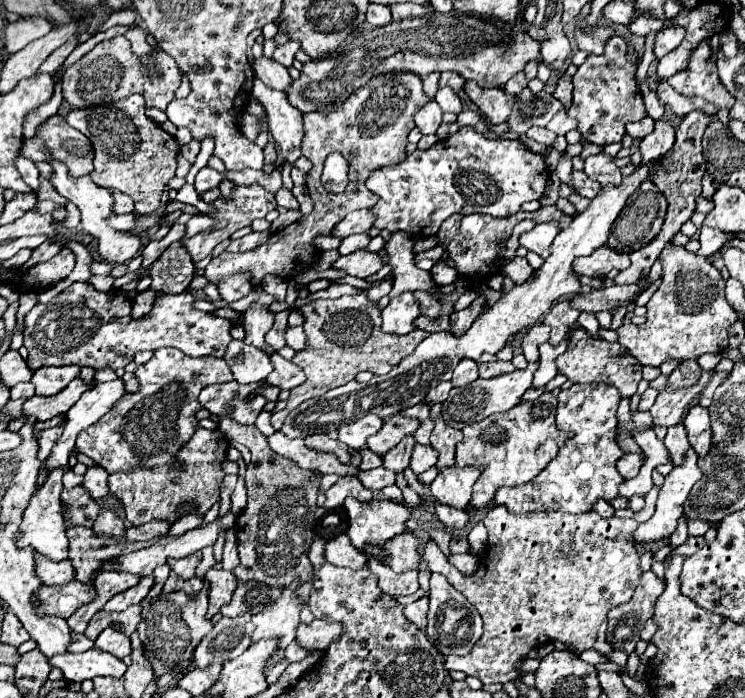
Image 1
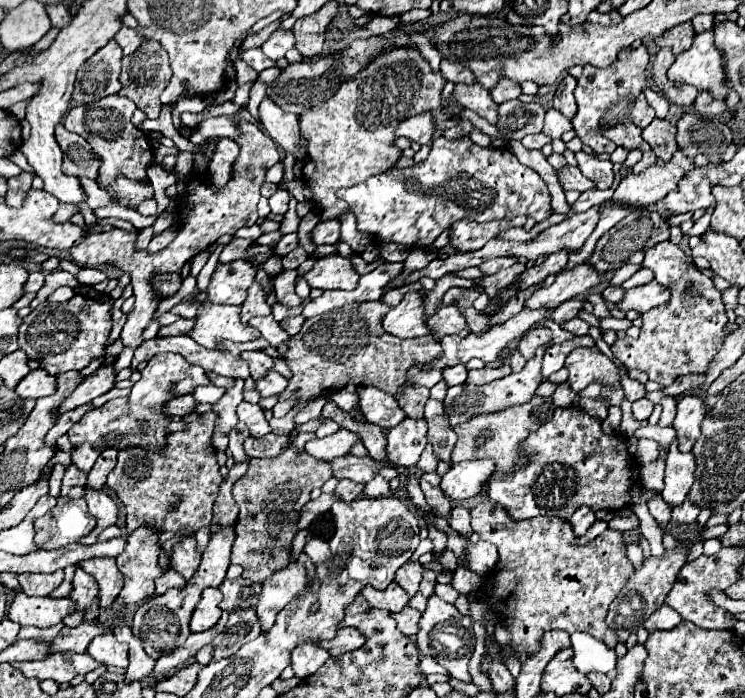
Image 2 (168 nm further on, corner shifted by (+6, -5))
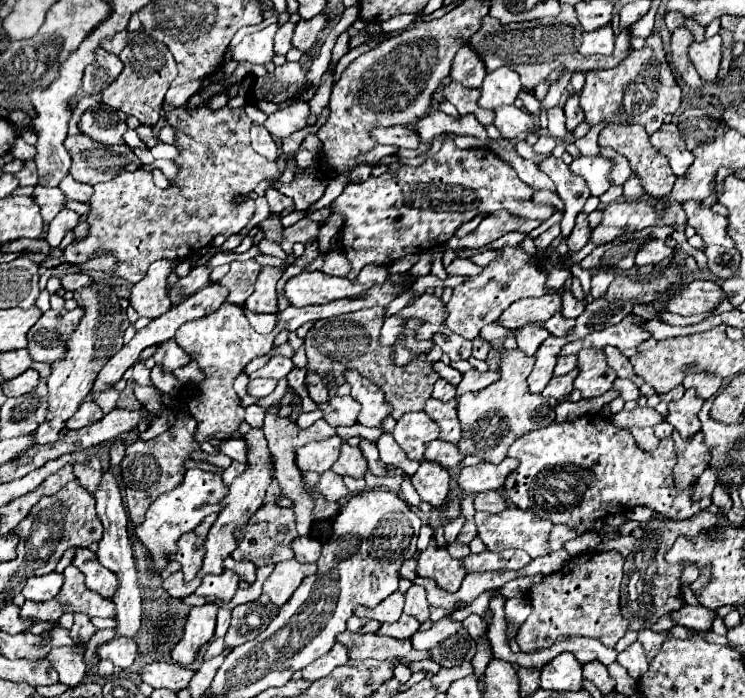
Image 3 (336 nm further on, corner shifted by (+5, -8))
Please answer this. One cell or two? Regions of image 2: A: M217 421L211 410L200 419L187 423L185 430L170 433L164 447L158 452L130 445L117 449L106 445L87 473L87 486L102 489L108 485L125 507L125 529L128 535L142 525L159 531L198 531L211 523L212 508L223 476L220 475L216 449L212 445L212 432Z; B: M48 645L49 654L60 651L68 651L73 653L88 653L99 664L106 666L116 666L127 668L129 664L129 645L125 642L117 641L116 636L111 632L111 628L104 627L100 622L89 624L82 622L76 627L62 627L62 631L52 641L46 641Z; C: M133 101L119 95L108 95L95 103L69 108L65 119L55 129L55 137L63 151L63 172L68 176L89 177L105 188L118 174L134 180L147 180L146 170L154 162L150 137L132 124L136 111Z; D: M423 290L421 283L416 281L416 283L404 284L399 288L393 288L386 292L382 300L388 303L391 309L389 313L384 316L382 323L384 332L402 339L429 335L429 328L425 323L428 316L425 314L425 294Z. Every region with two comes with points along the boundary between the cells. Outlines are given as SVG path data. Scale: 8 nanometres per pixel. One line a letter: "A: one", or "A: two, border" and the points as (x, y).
A: two, border (119, 450), (116, 462), (107, 475), (105, 484)
B: two, border (111, 632), (100, 633), (87, 646), (87, 652)
C: two, border (62, 122), (69, 130), (83, 136), (100, 159), (97, 180)
D: two, border (422, 291), (411, 290), (407, 292), (391, 308)

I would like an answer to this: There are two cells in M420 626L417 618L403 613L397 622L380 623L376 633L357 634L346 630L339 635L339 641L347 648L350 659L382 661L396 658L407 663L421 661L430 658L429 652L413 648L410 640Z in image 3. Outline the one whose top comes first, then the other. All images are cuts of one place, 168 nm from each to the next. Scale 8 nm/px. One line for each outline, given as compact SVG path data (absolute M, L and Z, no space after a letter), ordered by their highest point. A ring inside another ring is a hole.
M403 613L403 615L393 623L380 623L380 628L376 632L378 635L391 636L397 639L410 639L415 632L419 631L421 623L417 618L410 614Z
M346 630L339 635L339 641L347 648L350 659L382 661L396 658L408 663L430 658L429 652L413 648L410 639L391 638L376 633L357 634Z

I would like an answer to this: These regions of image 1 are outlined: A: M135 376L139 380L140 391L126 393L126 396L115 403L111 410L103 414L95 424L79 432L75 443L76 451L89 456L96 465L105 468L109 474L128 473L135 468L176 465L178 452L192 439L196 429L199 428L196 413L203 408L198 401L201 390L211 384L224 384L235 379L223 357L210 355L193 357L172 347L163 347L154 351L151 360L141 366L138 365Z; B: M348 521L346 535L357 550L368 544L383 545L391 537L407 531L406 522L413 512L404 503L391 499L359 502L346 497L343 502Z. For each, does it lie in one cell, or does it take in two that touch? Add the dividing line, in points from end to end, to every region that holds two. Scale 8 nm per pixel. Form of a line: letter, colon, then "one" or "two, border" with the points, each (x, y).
A: one
B: one

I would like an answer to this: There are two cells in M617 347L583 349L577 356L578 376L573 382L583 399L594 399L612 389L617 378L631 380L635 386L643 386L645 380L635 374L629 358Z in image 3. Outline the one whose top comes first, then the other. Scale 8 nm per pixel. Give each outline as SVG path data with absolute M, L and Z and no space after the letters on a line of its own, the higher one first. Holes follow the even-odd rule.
M610 345L603 348L603 352L608 360L609 366L615 370L618 378L631 380L637 387L643 386L645 380L635 374L633 366L631 362L629 362L629 358L626 358L624 354L621 353L622 350Z
M583 349L576 356L578 376L573 384L583 399L597 398L612 389L618 376L609 366L603 349Z

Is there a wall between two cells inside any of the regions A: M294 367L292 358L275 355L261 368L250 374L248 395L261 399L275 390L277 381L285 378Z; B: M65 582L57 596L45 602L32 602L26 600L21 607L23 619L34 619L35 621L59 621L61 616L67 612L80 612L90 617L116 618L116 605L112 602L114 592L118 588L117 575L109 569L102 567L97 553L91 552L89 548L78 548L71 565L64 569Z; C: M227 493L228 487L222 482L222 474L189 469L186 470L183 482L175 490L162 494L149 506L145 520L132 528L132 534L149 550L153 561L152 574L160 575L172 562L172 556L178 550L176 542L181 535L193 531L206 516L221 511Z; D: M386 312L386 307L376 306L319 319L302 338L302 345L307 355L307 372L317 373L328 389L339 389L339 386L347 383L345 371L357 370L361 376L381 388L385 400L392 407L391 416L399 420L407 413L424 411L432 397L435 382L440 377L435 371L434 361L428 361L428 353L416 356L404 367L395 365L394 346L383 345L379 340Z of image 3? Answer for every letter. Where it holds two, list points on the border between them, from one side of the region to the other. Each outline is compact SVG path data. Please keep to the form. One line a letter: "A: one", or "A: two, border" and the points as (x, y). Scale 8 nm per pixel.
A: two, border (250, 379), (265, 377), (277, 380)
B: two, border (71, 565), (76, 567), (84, 576), (84, 584), (87, 587), (111, 599)
C: one
D: one

